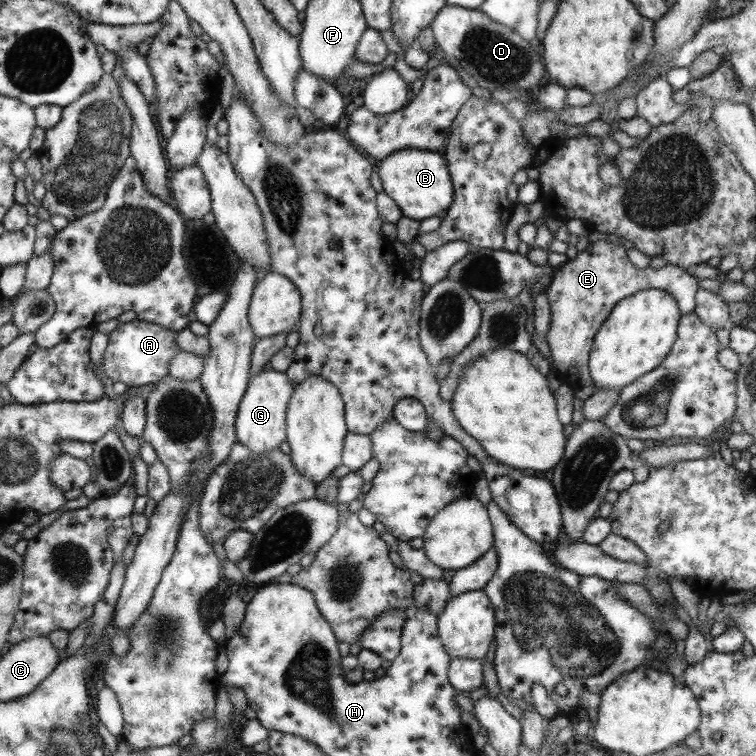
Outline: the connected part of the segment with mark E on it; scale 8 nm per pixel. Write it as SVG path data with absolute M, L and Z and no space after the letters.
M602 240L590 244L583 252L578 252L574 260L554 268L554 272L554 277L545 290L551 311L546 339L556 366L557 379L561 385L566 385L573 391L595 386L589 368L593 342L619 303L638 292L656 288L672 294L678 306L681 306L681 312L688 315L694 313L695 296L700 288L698 278L670 264L660 270L650 270L648 267L642 272L628 262L623 246Z

